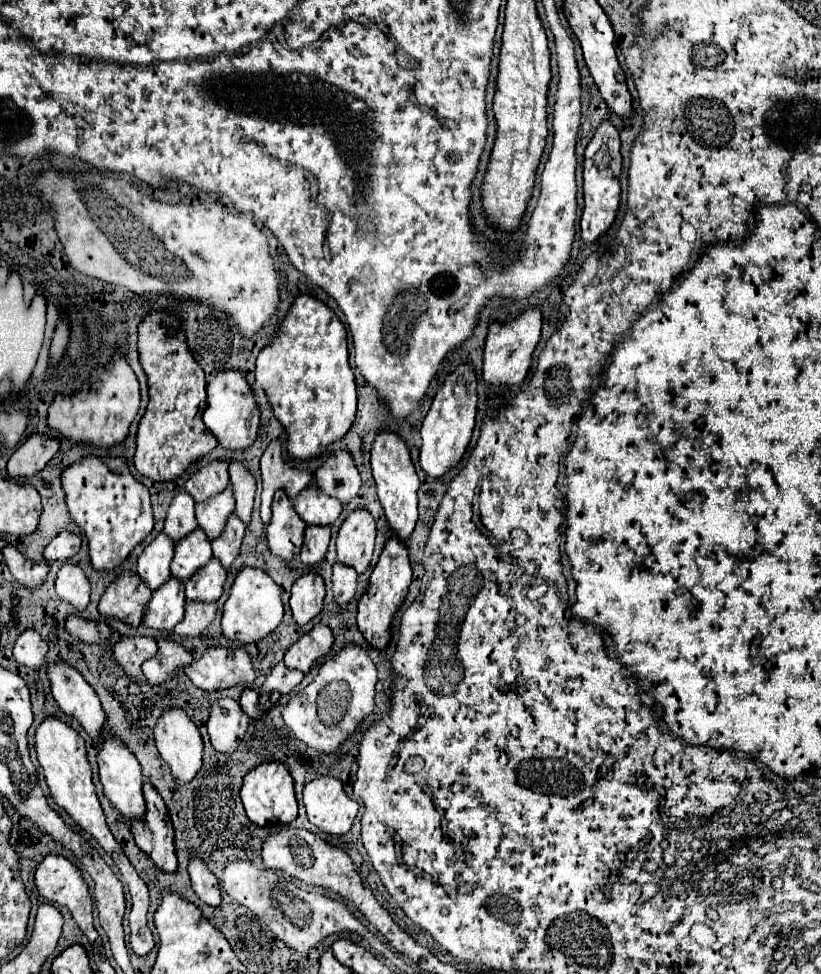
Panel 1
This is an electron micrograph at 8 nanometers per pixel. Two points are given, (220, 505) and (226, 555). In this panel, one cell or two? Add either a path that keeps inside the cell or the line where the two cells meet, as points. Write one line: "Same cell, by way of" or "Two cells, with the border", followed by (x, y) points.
Two cells, with the border (211, 542), (222, 534), (222, 531), (226, 528), (227, 520), (234, 512)

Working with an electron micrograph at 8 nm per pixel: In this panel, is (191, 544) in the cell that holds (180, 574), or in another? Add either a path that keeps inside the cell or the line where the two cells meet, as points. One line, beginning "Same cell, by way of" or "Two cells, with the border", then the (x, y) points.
Same cell, by way of (185, 572)

